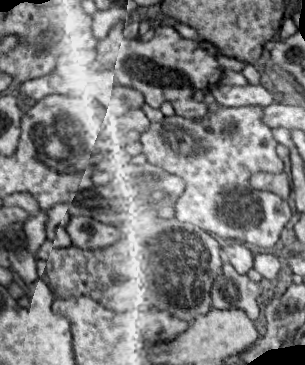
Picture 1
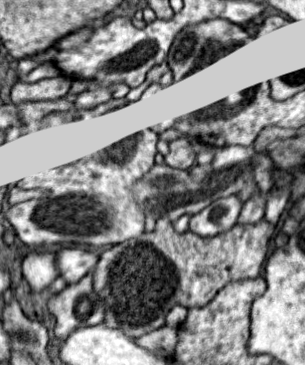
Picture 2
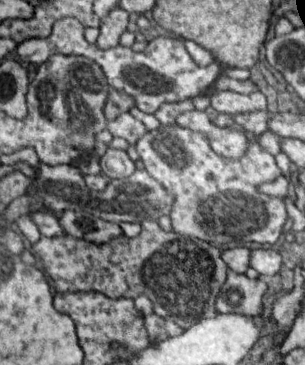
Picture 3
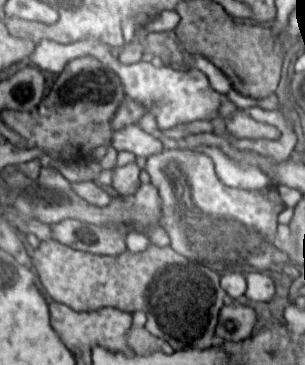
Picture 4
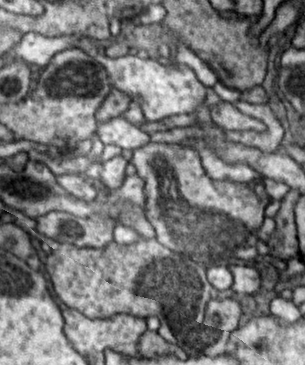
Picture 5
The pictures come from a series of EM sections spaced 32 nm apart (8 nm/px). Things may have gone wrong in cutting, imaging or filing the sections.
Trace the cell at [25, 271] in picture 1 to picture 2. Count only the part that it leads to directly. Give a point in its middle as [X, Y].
[276, 200]

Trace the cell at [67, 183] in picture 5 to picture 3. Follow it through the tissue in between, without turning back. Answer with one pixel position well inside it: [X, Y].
[98, 183]

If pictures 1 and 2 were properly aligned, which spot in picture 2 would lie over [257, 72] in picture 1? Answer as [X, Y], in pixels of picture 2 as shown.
[16, 68]

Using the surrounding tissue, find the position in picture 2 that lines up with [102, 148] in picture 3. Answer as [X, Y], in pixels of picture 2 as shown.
[192, 136]

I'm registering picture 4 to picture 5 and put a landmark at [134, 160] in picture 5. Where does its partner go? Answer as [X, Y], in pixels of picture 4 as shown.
[147, 167]

